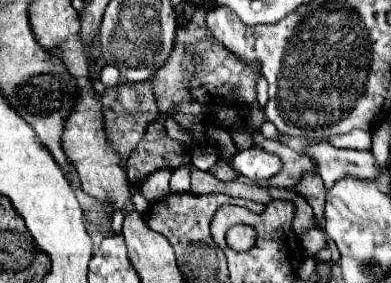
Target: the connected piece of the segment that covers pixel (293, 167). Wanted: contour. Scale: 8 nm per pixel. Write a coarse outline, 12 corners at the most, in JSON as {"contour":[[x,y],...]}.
{"contour":[[261,133],[257,147],[281,157],[283,169],[271,178],[273,187],[293,187],[305,171],[313,171],[307,155]]}

